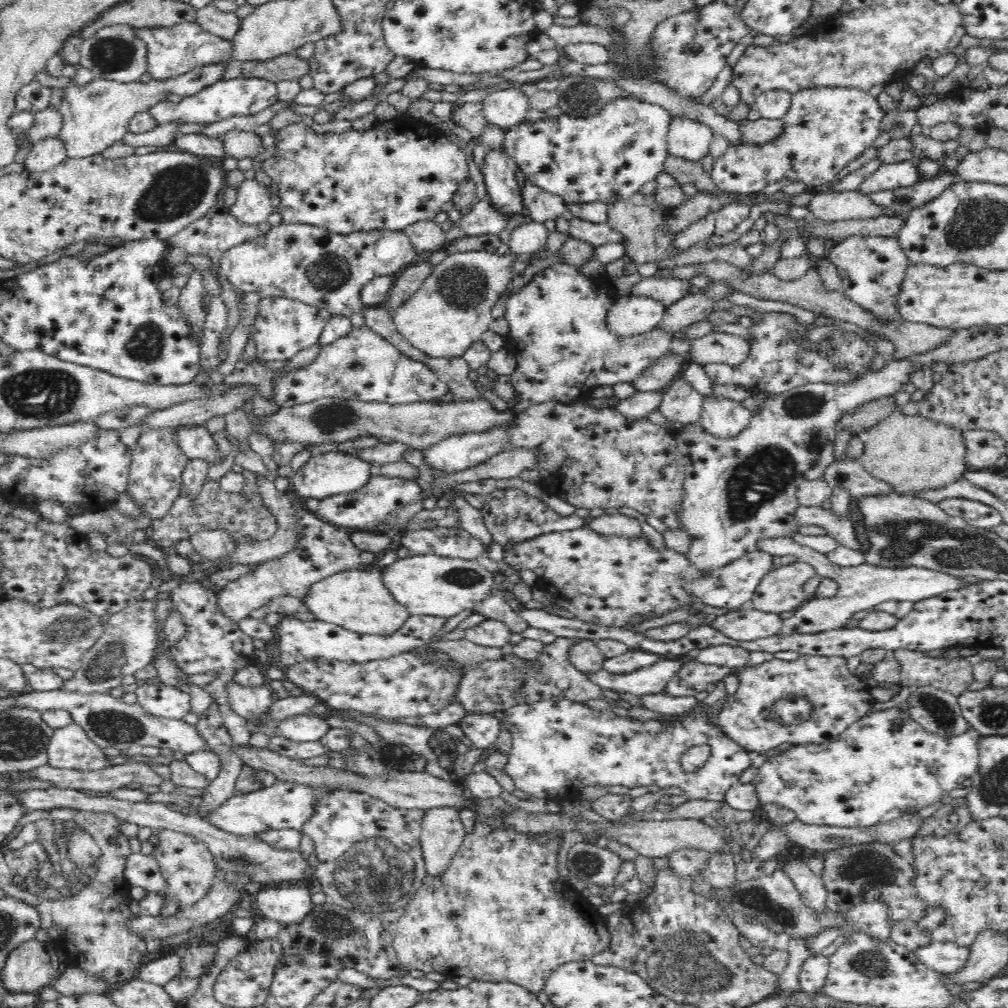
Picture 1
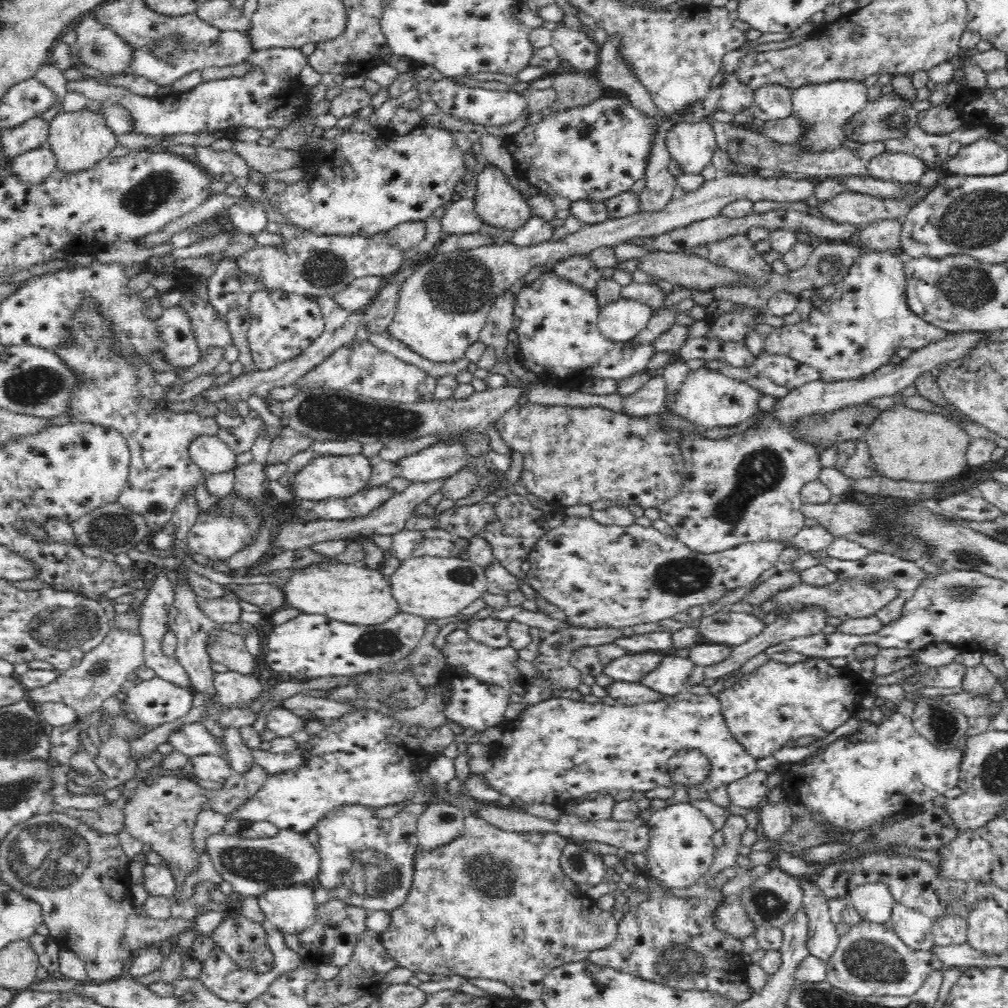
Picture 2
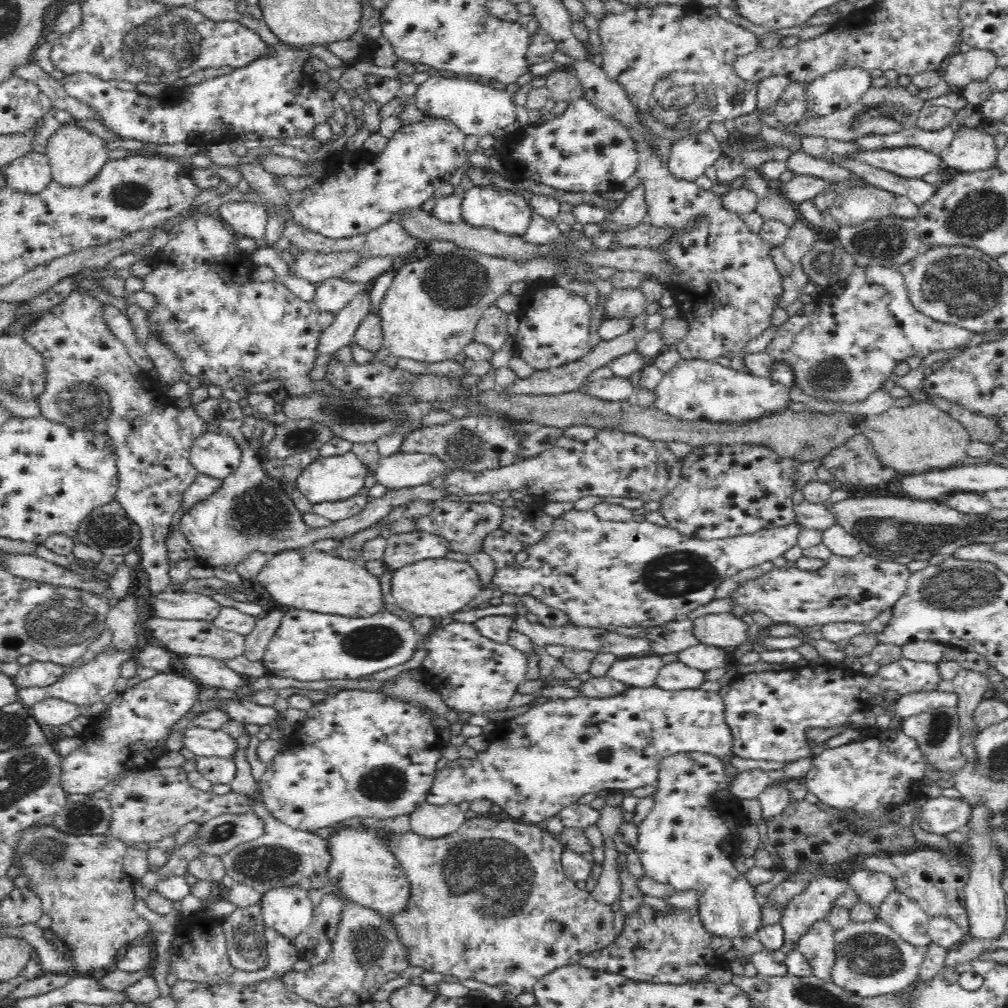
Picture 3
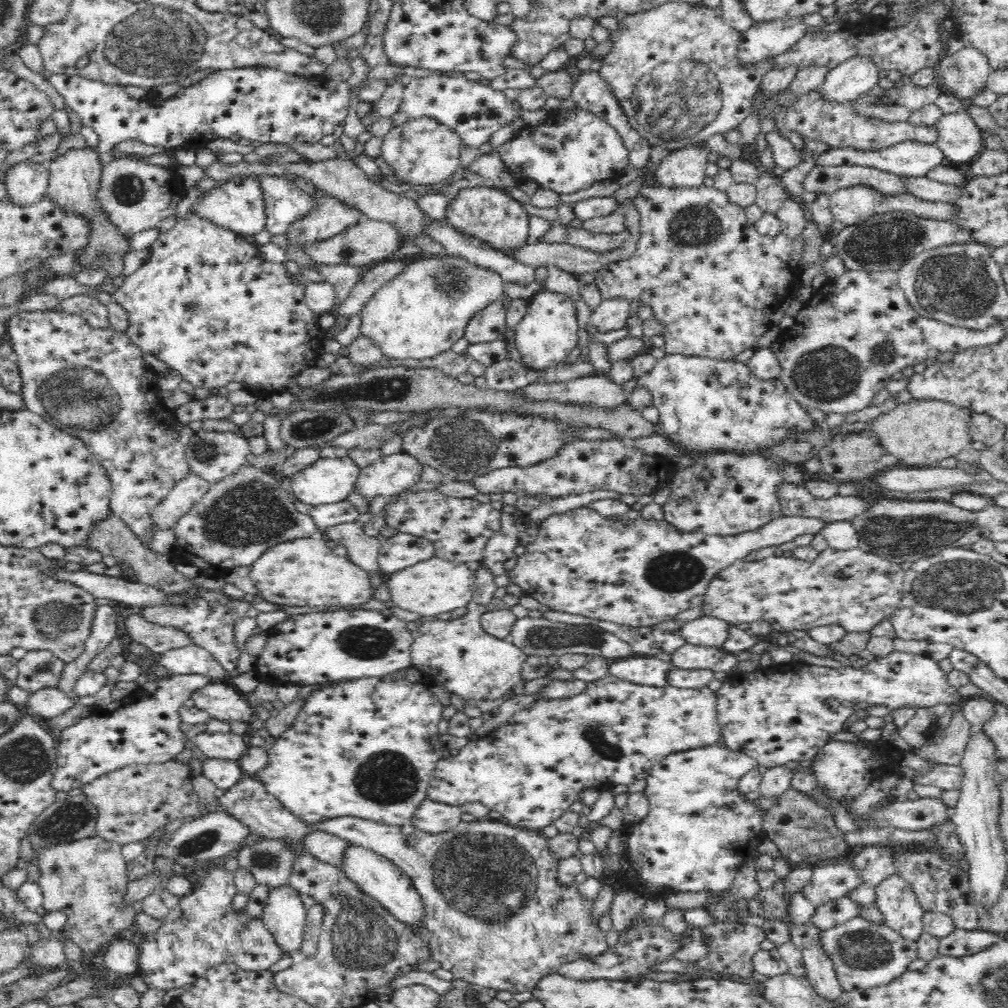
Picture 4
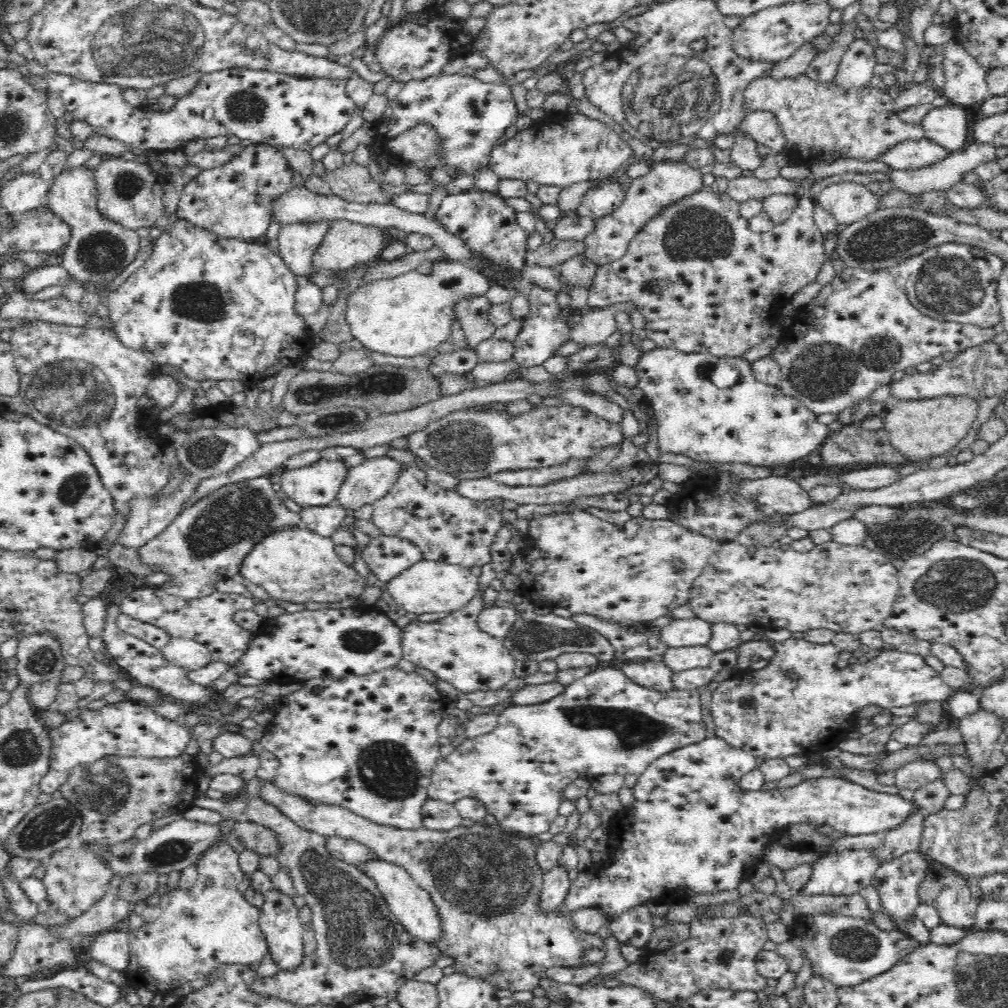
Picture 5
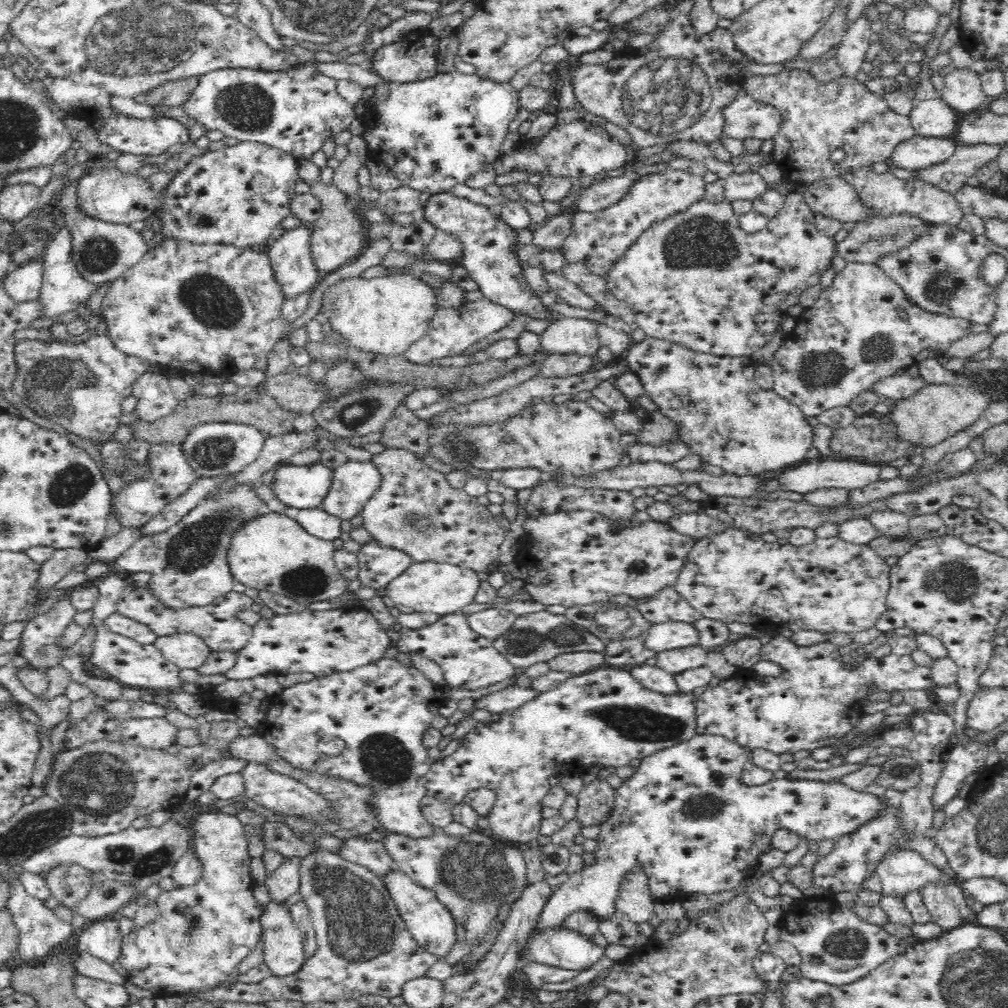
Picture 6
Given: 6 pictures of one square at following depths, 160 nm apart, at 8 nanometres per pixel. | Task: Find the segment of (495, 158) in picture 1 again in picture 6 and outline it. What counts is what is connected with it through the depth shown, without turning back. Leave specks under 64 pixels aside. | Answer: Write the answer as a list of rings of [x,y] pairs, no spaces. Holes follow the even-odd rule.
[[[441,192],[432,194],[422,209],[424,220],[433,224],[436,229],[458,235],[464,241],[461,264],[468,269],[487,300],[504,306],[515,314],[525,315],[530,319],[548,320],[551,324],[563,318],[556,310],[546,310],[544,305],[547,299],[538,297],[523,277],[523,267],[511,250],[516,240],[516,231],[500,217],[494,216],[486,206],[472,203],[466,197],[455,196],[454,192]]]

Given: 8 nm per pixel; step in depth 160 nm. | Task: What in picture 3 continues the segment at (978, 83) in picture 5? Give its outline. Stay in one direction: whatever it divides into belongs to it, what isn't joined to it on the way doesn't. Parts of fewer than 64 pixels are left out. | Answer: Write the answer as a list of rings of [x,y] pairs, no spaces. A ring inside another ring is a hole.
[[[968,49],[968,52],[955,54],[948,58],[946,70],[941,73],[949,90],[962,91],[968,83],[987,80],[988,75],[998,67],[997,57],[988,49]]]

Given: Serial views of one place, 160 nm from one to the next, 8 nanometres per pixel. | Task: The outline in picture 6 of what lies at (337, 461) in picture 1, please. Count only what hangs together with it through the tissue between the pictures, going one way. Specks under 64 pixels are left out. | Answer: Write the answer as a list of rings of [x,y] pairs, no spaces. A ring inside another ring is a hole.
[[[320,462],[306,466],[280,464],[275,468],[272,492],[289,508],[319,507],[328,492],[332,471]]]

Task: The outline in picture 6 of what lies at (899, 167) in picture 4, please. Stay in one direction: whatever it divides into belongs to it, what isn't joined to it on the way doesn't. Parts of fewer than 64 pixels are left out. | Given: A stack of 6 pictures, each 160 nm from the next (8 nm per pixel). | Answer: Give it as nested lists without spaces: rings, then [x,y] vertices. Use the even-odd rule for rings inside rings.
[[[920,136],[901,142],[891,154],[893,167],[918,171],[946,162],[955,152],[957,142],[953,136]]]

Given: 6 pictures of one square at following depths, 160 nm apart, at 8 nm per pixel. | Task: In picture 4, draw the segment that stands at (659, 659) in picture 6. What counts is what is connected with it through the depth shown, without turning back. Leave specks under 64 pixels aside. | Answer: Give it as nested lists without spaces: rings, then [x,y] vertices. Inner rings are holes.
[[[684,643],[671,652],[673,666],[682,670],[710,669],[724,652],[718,647],[696,646]]]

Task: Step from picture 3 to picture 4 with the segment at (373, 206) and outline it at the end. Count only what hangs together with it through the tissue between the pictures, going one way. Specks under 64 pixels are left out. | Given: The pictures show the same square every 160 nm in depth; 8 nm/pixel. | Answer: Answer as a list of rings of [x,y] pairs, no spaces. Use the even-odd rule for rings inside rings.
[[[420,117],[392,128],[383,138],[381,156],[402,184],[434,185],[442,183],[458,170],[462,148],[460,137],[449,126],[435,118]],[[317,189],[312,195],[316,195],[316,199],[318,199],[316,208],[314,208],[308,216],[293,222],[286,233],[288,240],[290,240],[291,243],[298,244],[302,249],[304,246],[308,246],[308,244],[322,242],[322,240],[326,240],[331,236],[336,236],[336,234],[342,232],[342,230],[364,217],[362,213],[338,202],[331,194],[324,190]]]

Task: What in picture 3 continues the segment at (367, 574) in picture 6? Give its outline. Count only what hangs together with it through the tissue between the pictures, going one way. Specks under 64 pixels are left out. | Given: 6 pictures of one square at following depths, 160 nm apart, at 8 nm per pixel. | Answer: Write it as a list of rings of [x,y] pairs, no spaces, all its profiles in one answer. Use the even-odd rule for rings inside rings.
[[[415,529],[412,532],[390,534],[383,563],[388,570],[395,571],[424,559],[442,558],[447,552],[447,542],[442,538]]]

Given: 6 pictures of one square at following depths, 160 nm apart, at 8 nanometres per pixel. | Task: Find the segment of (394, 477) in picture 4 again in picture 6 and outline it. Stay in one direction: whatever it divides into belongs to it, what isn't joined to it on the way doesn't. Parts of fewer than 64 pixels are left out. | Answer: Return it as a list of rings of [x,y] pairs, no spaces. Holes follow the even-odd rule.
[[[348,460],[332,471],[331,483],[319,506],[340,520],[352,520],[379,487],[381,476],[372,461]]]

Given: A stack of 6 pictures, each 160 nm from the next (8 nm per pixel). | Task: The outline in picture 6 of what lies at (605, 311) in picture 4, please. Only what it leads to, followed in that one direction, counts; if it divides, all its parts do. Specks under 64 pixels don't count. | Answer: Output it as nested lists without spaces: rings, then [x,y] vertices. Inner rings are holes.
[[[558,319],[540,335],[539,350],[550,355],[597,355],[602,345],[598,325],[589,319]]]

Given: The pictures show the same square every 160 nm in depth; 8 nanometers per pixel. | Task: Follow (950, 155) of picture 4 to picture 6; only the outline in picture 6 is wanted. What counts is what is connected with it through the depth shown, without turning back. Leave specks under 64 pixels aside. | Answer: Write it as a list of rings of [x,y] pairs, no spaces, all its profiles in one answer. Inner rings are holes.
[[[941,98],[915,101],[911,109],[907,118],[916,135],[945,137],[955,133],[959,117]]]

